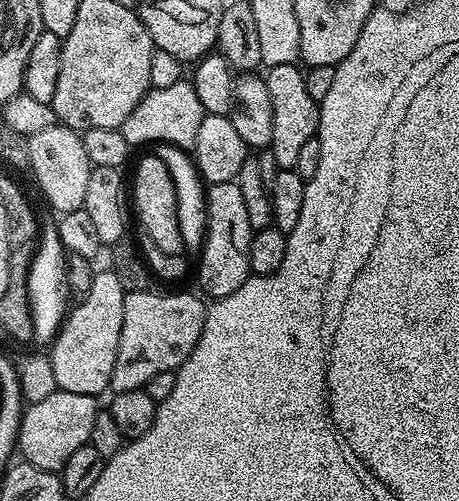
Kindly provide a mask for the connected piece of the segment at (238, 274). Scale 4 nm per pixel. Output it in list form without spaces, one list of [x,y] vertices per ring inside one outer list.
[[[233,180],[211,184],[206,188],[206,220],[210,225],[206,228],[206,245],[202,248],[202,261],[198,264],[198,280],[202,283],[201,291],[210,298],[221,298],[232,294],[251,275],[248,262],[248,246],[252,229],[248,222],[248,210],[244,210],[244,197],[240,195],[240,186]]]

